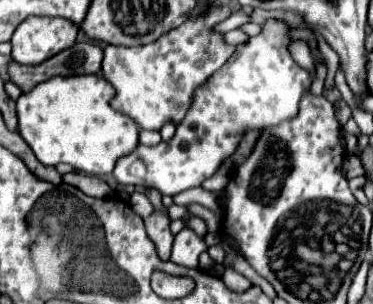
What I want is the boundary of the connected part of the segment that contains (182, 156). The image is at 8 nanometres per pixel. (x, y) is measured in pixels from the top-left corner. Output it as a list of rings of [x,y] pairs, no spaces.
[[[266,19],[262,31],[256,37],[250,37],[246,43],[236,45],[232,57],[204,83],[194,91],[194,101],[186,113],[186,117],[176,125],[176,135],[170,141],[162,141],[154,147],[138,145],[130,155],[124,155],[116,161],[114,177],[122,185],[142,185],[156,187],[162,195],[178,195],[190,187],[200,187],[208,177],[212,177],[224,159],[228,159],[240,145],[246,129],[254,127],[272,127],[280,125],[286,119],[294,119],[298,115],[298,105],[304,93],[310,89],[310,75],[302,69],[290,55],[290,45],[294,39],[290,31],[296,29],[284,19]]]

